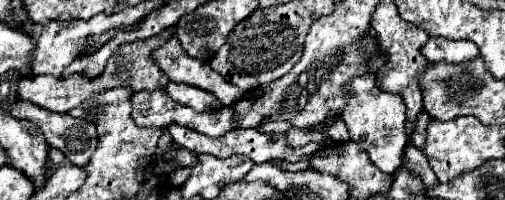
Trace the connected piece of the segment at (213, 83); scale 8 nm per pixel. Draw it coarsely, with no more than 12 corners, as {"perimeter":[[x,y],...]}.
{"perimeter":[[177,37],[153,57],[171,81],[205,89],[225,107],[243,91],[207,61],[189,57]]}

